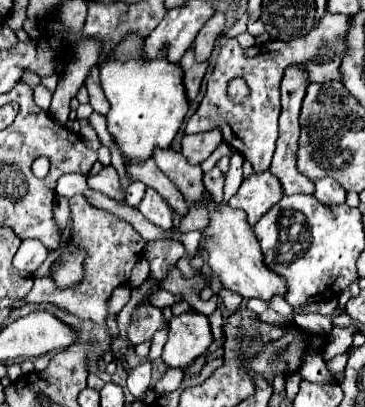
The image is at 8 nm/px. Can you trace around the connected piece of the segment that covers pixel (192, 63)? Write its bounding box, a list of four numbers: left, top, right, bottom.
[180,48,210,100]

